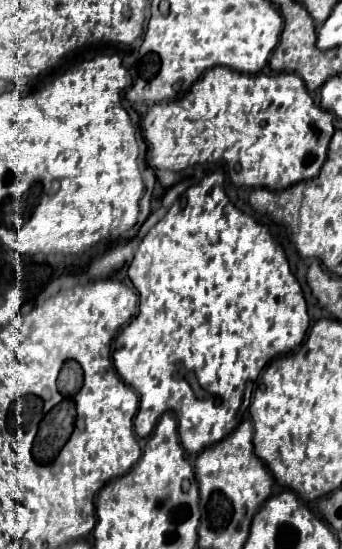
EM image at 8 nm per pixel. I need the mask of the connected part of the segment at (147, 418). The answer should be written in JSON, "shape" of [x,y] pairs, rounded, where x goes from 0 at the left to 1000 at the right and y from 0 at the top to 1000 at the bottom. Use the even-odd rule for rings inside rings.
{"shape":[[[649,308],[596,319],[596,326],[585,333],[550,341],[544,352],[526,362],[509,366],[509,373],[491,381],[480,399],[468,399],[433,421],[433,428],[415,435],[415,443],[404,446],[404,454],[392,461],[392,472],[386,472],[386,479],[374,486],[374,505],[392,515],[392,523],[404,526],[409,556],[404,556],[398,577],[345,607],[345,614],[333,621],[327,654],[333,654],[333,665],[339,665],[345,679],[351,679],[351,687],[409,723],[409,745],[404,745],[398,763],[392,763],[398,789],[404,789],[404,796],[433,796],[433,789],[462,770],[468,756],[485,752],[485,749],[509,749],[515,763],[520,763],[532,811],[550,818],[556,829],[573,829],[602,811],[620,811],[626,803],[649,803],[649,796],[673,792],[673,785],[684,785],[684,774],[696,774],[696,767],[708,767],[708,756],[719,752],[719,745],[731,738],[743,694],[754,690],[760,676],[795,654],[865,636],[889,621],[889,610],[895,610],[895,599],[901,599],[901,588],[906,588],[889,530],[883,530],[871,508],[860,505],[860,497],[848,494],[842,468],[830,461],[830,446],[813,439],[813,428],[801,421],[789,421],[789,413],[778,406],[749,403],[737,392],[719,392],[713,384],[690,381],[684,370],[667,362],[667,355],[655,348],[655,315],[649,315]]]}

